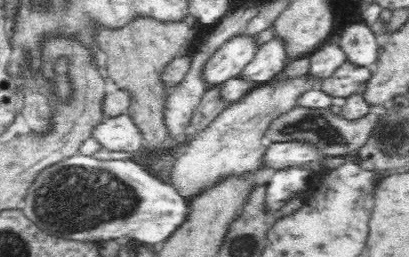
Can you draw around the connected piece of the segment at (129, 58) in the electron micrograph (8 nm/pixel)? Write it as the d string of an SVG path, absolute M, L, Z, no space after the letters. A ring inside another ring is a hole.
M135 18L119 30L100 29L96 33L96 42L105 54L108 76L119 88L131 93L128 113L141 129L147 148L157 152L153 157L159 157L159 152L176 148L175 144L171 144L171 133L165 115L168 86L161 79L161 74L172 58L187 55L193 36L195 30L187 24L187 20L157 22L150 18Z

